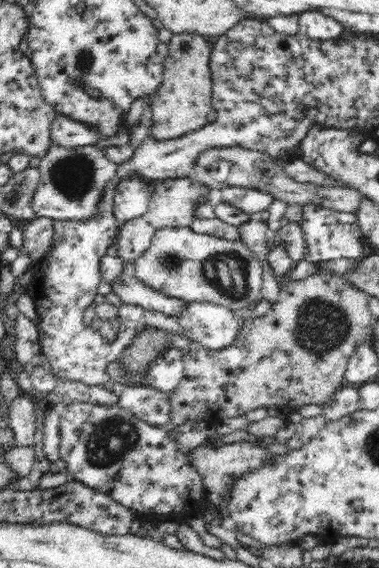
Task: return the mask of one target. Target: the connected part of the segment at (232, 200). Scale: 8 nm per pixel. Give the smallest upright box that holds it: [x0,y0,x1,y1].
[220,186,274,216]

